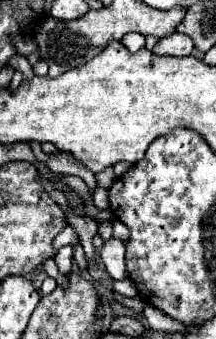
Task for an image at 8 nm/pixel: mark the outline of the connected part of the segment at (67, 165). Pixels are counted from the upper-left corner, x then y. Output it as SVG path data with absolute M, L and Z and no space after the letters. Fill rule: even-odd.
M31 143L31 147L33 147L33 153L37 155L37 159L43 161L43 163L47 163L47 167L49 167L53 173L81 177L81 179L87 183L87 187L89 187L91 191L97 187L95 175L93 175L87 167L77 165L77 161L75 161L71 155L67 155L67 153L57 153L55 157L47 157L47 155L41 151L41 145L39 145L39 143Z

